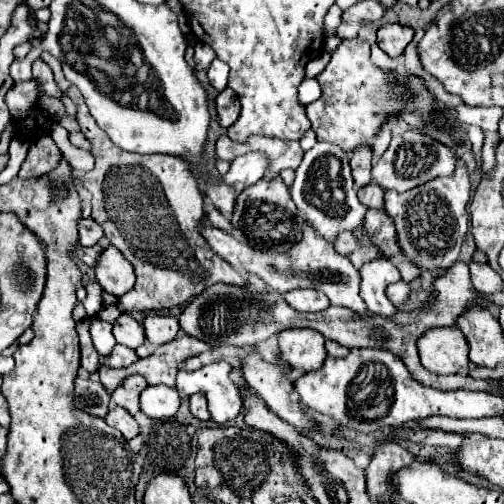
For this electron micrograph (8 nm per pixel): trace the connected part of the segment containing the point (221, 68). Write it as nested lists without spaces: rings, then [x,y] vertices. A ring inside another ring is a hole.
[[[214,59],[214,61],[212,61],[212,65],[210,65],[210,69],[208,69],[208,79],[210,79],[210,83],[214,85],[216,91],[226,89],[228,71],[230,71],[230,67],[228,67],[224,61],[220,61],[220,59]]]

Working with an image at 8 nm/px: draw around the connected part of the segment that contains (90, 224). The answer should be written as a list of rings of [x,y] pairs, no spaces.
[[[80,219],[78,233],[80,233],[80,245],[82,247],[92,247],[92,245],[96,245],[104,237],[102,227],[98,227],[94,223],[94,219]]]

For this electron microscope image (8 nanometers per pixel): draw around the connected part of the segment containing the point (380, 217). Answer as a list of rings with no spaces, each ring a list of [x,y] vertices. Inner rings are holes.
[[[369,209],[364,218],[364,225],[366,225],[368,231],[372,231],[370,235],[374,235],[376,247],[386,257],[392,257],[392,255],[400,255],[402,253],[402,249],[398,245],[394,221],[390,219],[384,210]]]

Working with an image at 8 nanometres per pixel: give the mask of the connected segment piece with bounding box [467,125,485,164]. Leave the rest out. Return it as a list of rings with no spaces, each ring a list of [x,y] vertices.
[[[472,125],[467,132],[468,141],[472,144],[472,150],[474,152],[476,160],[482,164],[482,147],[484,143],[483,130],[475,125]]]

